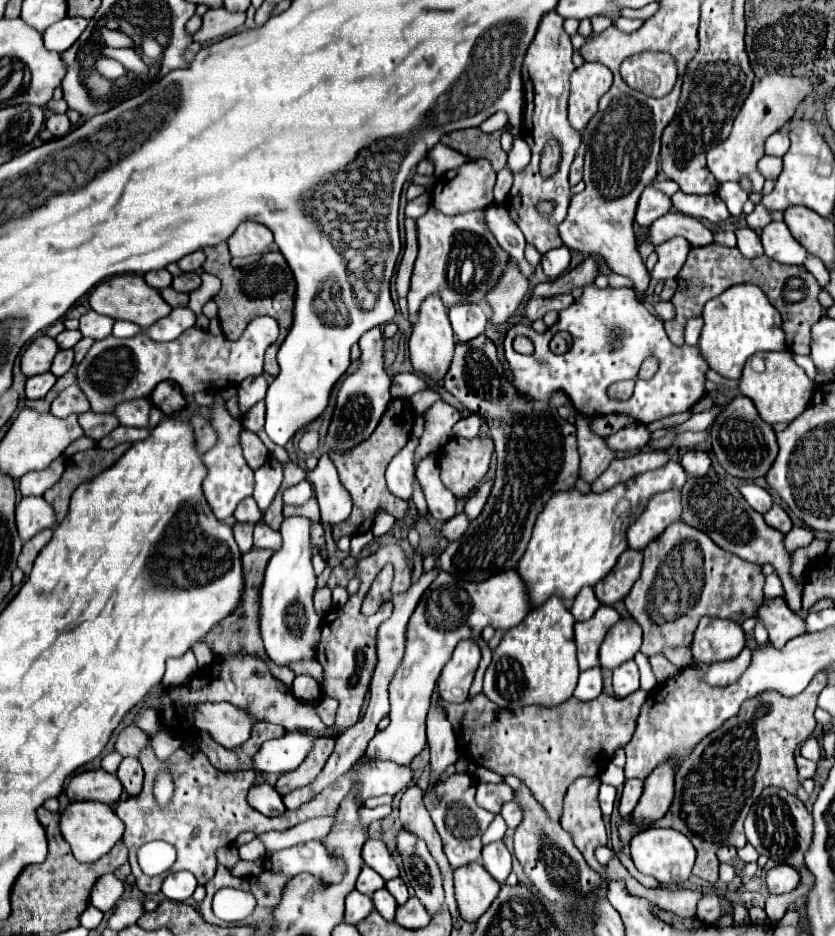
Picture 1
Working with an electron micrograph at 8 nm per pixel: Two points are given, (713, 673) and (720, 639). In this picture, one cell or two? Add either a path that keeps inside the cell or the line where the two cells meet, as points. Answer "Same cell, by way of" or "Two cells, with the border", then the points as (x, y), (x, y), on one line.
Two cells, with the border (693, 659), (701, 664), (714, 664), (715, 662), (733, 660), (733, 658), (739, 656), (745, 647)

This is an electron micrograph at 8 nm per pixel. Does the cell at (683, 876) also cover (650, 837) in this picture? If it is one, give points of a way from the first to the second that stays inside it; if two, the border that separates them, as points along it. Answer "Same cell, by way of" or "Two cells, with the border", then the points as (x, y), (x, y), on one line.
Same cell, by way of (683, 868)

